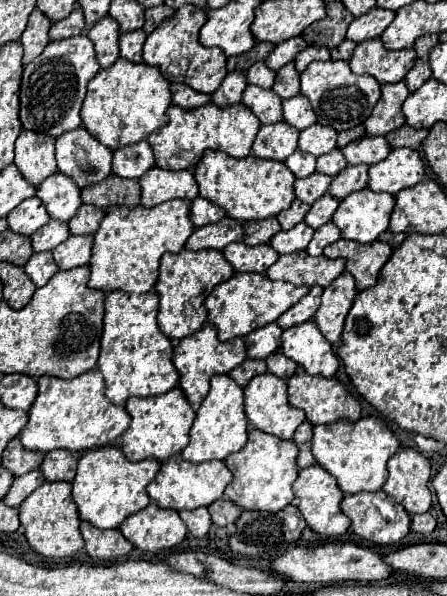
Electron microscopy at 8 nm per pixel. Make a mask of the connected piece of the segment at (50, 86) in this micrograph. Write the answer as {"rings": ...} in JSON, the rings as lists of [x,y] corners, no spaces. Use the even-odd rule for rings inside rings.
{"rings":[[[86,35],[48,43],[46,49],[24,67],[20,85],[20,123],[26,131],[58,137],[66,131],[82,127],[80,109],[86,97],[88,81],[100,71],[94,45]]]}

